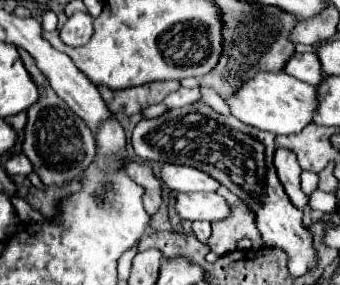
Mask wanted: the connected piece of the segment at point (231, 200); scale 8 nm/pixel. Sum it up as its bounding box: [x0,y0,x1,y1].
[209,186,261,256]

